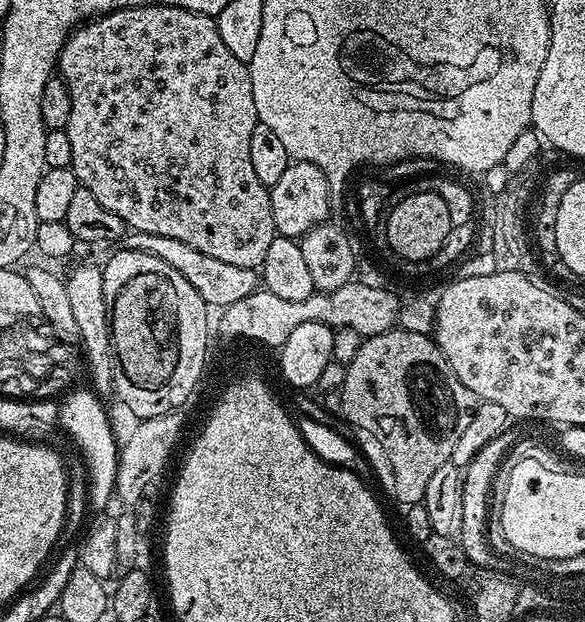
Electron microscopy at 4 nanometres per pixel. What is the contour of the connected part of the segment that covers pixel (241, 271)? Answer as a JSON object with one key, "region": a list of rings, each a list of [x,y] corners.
{"region":[[[130,231],[123,241],[126,249],[134,252],[146,252],[171,266],[171,270],[179,270],[191,286],[205,300],[206,305],[217,310],[224,310],[231,302],[239,302],[239,298],[247,298],[247,294],[258,291],[259,272],[247,266],[230,266],[228,262],[219,262],[219,258],[211,258],[195,250],[195,246],[187,246],[187,242],[179,242],[176,238],[163,238],[163,234],[143,234]]]}

